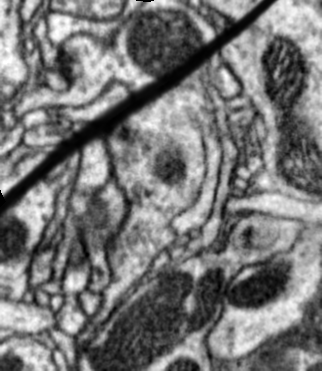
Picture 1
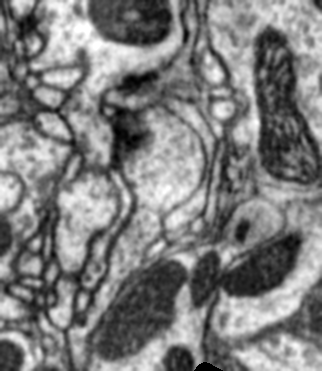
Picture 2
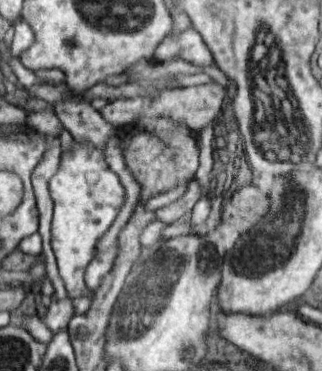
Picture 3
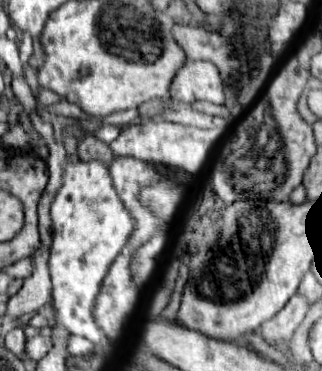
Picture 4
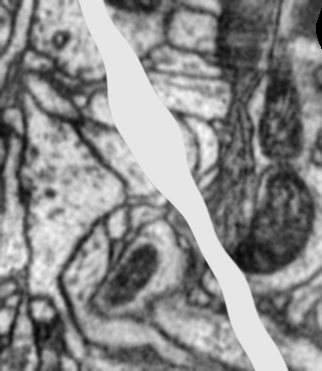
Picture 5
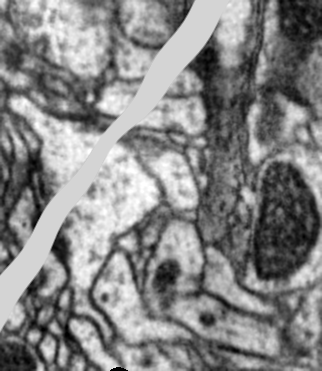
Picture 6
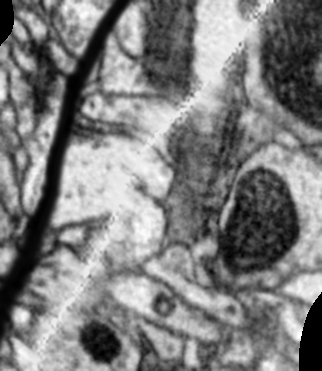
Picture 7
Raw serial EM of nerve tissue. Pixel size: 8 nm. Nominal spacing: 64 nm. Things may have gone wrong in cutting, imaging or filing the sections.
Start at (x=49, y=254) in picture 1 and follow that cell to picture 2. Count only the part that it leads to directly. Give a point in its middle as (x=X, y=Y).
(x=29, y=264)

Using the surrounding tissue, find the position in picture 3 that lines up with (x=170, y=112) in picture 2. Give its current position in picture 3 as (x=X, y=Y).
(x=162, y=100)

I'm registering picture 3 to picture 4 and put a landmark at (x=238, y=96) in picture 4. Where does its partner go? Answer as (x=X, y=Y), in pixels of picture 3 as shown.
(x=222, y=52)

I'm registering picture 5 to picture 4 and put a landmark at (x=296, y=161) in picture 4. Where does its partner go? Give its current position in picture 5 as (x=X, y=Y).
(x=313, y=128)

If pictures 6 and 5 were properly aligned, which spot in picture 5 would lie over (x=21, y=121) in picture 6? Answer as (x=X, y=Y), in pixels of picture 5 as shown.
(x=18, y=117)

